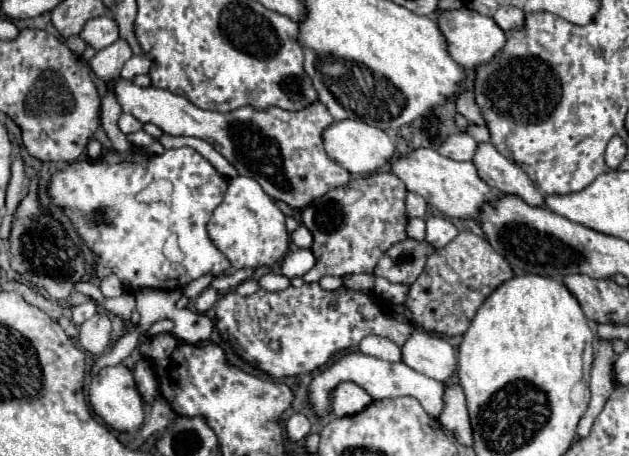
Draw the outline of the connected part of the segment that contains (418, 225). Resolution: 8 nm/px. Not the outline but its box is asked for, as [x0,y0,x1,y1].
[406,219,426,241]

